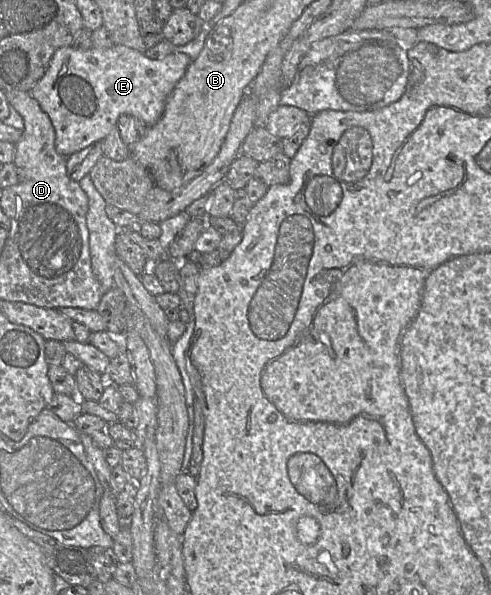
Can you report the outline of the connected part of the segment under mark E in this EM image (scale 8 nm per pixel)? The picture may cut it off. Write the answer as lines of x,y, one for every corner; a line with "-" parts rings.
123,45
87,50
61,47
31,94
52,122
56,151
67,158
105,139
123,114
140,119
147,127
157,123
168,97
191,62
188,55
179,52
154,60

